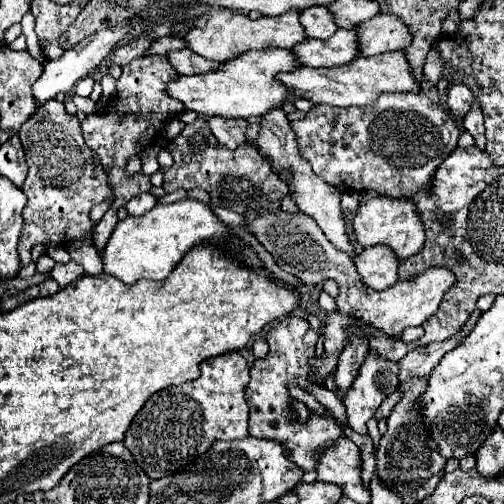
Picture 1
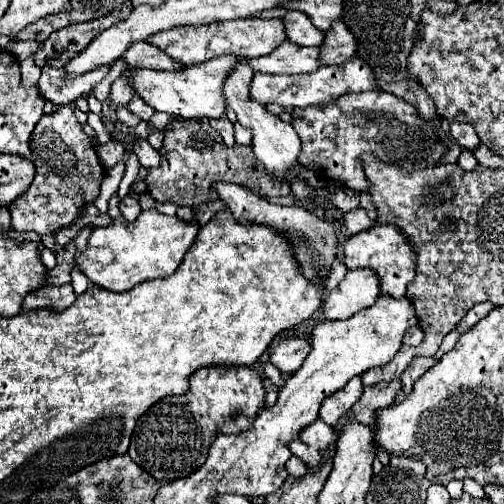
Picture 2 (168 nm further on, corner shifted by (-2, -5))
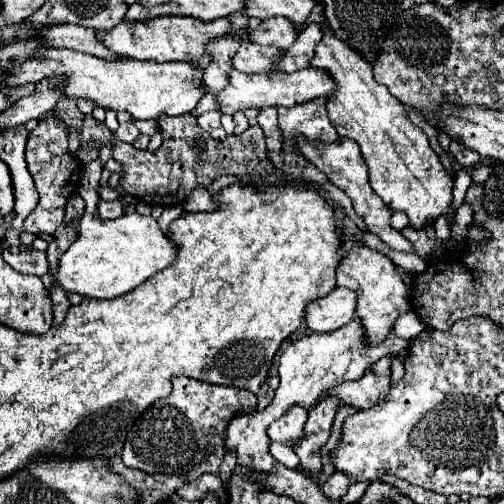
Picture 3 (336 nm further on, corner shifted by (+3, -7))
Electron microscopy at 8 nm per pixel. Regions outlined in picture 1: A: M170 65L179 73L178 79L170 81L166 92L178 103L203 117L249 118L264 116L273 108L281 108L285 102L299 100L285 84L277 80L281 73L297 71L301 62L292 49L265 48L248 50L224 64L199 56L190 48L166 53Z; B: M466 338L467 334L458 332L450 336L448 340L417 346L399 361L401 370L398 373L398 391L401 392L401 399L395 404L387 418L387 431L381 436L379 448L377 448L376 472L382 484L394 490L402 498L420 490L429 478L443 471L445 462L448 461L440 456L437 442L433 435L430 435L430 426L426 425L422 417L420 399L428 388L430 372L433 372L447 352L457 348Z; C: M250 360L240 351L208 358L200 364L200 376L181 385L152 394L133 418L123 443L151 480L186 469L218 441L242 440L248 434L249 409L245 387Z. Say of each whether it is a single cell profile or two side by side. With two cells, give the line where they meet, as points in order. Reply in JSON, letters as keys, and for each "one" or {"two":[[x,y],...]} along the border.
{"A":{"two":[[223,64],[220,68],[211,71],[194,73],[192,75],[179,75]]},"B":{"two":[[427,377],[424,375],[413,375],[399,383]]},"C":"one"}

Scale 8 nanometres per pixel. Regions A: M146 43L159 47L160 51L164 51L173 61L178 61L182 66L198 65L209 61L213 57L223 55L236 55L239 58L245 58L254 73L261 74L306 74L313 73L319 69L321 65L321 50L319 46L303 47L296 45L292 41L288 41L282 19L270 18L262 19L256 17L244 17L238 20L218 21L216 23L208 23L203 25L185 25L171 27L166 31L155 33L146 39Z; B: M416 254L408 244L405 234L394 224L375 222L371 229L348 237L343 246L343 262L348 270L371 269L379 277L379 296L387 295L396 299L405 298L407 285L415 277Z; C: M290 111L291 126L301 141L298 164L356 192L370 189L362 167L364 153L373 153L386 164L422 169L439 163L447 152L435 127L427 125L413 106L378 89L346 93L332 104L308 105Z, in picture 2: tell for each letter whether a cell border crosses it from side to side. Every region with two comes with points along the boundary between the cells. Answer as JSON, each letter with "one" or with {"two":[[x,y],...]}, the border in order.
{"A":{"two":[[286,40],[283,40],[271,52],[255,56],[247,61]]},"B":"one","C":"one"}

